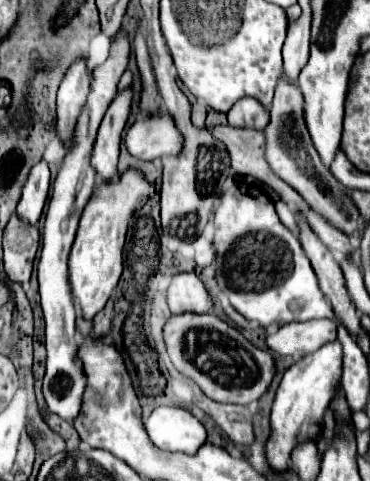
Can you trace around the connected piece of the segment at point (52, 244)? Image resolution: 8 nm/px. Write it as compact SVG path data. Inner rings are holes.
M120 30L116 34L116 38L112 40L108 60L104 64L100 64L92 74L90 94L82 108L80 120L76 122L76 130L72 136L72 148L66 152L64 162L54 180L54 190L52 190L52 198L48 204L44 234L42 234L38 282L40 282L42 310L44 310L44 320L46 320L46 350L48 350L42 392L44 392L44 400L46 400L48 408L68 422L72 422L76 412L80 412L80 398L82 398L82 392L86 386L80 364L76 362L76 356L74 356L78 342L76 342L76 328L74 328L76 314L74 314L72 292L70 292L70 284L68 284L68 256L70 256L70 248L72 248L72 242L76 236L80 214L96 186L96 170L90 164L96 132L98 132L98 126L100 126L110 102L116 98L118 82L120 82L120 76L128 68L128 60L130 60L130 40L128 40L128 34L124 30Z

